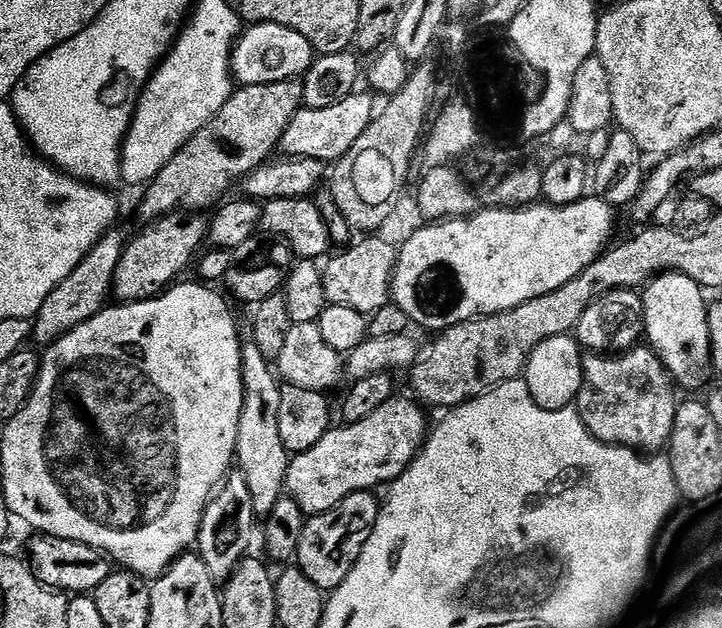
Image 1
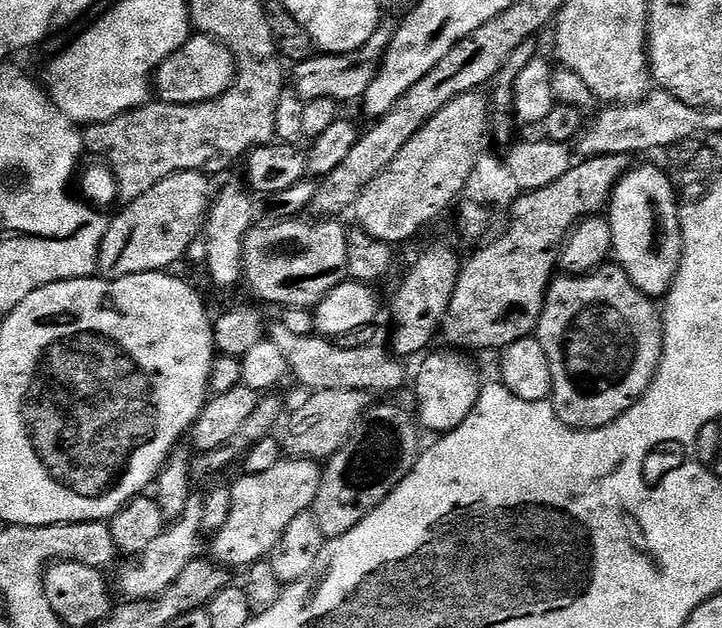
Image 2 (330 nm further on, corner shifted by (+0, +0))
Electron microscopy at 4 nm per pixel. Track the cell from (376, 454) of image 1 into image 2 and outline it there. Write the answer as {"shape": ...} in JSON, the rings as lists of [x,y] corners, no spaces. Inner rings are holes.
{"shape":[[[281,458],[278,466],[266,470],[263,474],[241,475],[237,484],[231,485],[232,497],[230,498],[230,516],[226,518],[225,525],[211,537],[211,559],[215,563],[229,570],[243,570],[249,564],[271,557],[274,546],[278,546],[278,538],[282,538],[283,531],[303,512],[309,511],[318,494],[320,474],[322,468],[315,460],[298,460],[295,458]]]}

